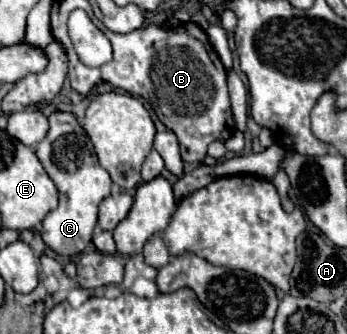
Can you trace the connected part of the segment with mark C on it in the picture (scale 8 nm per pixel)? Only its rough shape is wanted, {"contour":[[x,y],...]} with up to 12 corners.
{"contour":[[72,113],[34,151],[60,193],[42,221],[58,255],[90,241],[112,191]]}

